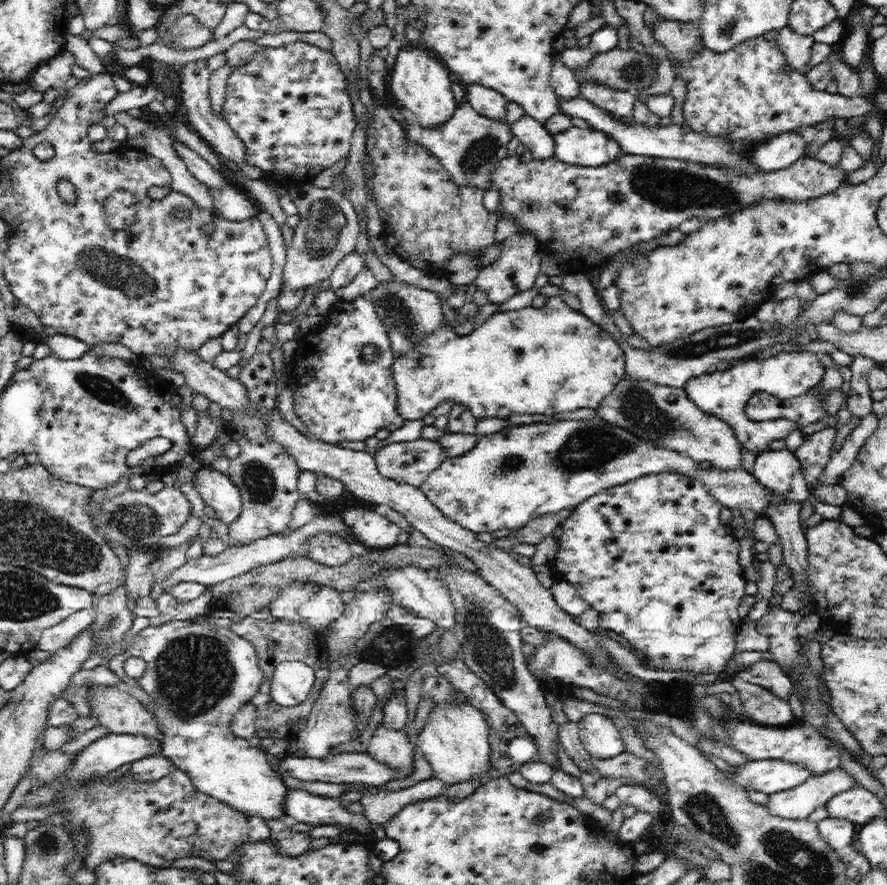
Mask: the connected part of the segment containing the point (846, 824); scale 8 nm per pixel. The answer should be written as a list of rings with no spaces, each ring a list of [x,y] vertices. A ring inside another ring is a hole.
[[[830,816],[817,823],[826,842],[833,846],[840,856],[848,854],[848,850],[850,850],[848,844],[852,842],[858,826],[852,820],[842,816]]]

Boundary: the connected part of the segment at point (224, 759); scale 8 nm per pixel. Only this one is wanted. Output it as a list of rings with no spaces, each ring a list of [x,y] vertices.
[[[205,614],[190,620],[173,620],[166,624],[160,624],[160,626],[148,626],[148,628],[140,630],[140,632],[130,640],[128,652],[124,652],[122,656],[118,656],[118,658],[110,664],[110,668],[112,668],[120,678],[126,676],[127,672],[122,670],[122,666],[125,667],[127,660],[130,658],[140,658],[144,660],[146,664],[146,671],[144,671],[144,674],[142,674],[140,678],[137,678],[138,682],[136,682],[136,685],[144,690],[144,692],[148,693],[157,704],[157,709],[154,713],[156,713],[160,723],[163,724],[161,728],[161,732],[163,733],[163,753],[176,763],[176,769],[182,770],[186,775],[190,776],[195,787],[202,794],[207,794],[214,800],[218,800],[218,802],[230,806],[233,811],[242,812],[242,814],[246,816],[258,816],[258,818],[263,821],[278,820],[286,815],[287,796],[289,795],[290,788],[284,784],[282,774],[276,772],[276,770],[270,766],[270,762],[268,762],[267,756],[263,751],[260,751],[256,747],[251,747],[247,740],[236,738],[232,735],[230,729],[228,729],[233,716],[237,715],[246,705],[250,705],[250,702],[256,698],[256,694],[260,692],[264,680],[265,672],[262,667],[260,667],[260,660],[254,642],[252,642],[249,637],[242,637],[232,632],[229,626],[224,627],[224,625],[218,625],[214,619],[210,618],[208,614]]]

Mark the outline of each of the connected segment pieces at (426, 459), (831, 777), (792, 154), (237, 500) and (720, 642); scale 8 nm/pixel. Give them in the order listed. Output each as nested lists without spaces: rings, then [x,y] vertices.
[[[420,437],[410,442],[391,442],[376,451],[375,461],[379,471],[388,478],[420,486],[449,456],[444,445],[436,440]]]
[[[843,767],[812,775],[804,784],[769,795],[770,812],[784,818],[806,819],[818,806],[827,807],[836,796],[850,791],[857,778]]]
[[[798,131],[780,133],[772,139],[766,139],[752,152],[754,163],[762,171],[778,171],[789,168],[807,156],[808,142]]]
[[[212,466],[200,469],[198,490],[205,503],[214,509],[215,516],[226,525],[232,524],[241,516],[243,500],[238,487],[225,474],[220,474]]]
[[[660,473],[630,480],[629,483],[599,491],[597,495],[591,496],[575,507],[575,511],[561,524],[563,532],[559,537],[560,547],[551,566],[558,578],[566,579],[576,592],[584,597],[589,606],[600,613],[600,631],[614,631],[625,638],[632,648],[643,653],[651,667],[657,670],[692,670],[704,674],[721,672],[735,654],[735,638],[742,628],[743,620],[738,614],[738,604],[746,596],[746,584],[748,584],[748,579],[740,567],[740,550],[742,550],[740,541],[726,528],[726,524],[720,518],[723,508],[723,504],[718,502],[701,482],[688,476]]]

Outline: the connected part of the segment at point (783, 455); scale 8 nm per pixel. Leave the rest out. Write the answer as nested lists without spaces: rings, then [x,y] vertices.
[[[792,449],[759,452],[752,474],[772,494],[790,502],[811,499],[800,461]]]

